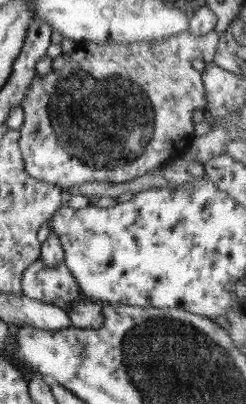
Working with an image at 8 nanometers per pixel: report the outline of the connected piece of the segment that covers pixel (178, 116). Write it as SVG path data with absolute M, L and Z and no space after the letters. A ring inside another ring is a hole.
M185 31L180 35L165 38L165 40L153 40L153 42L133 42L133 44L115 43L113 41L106 41L104 44L102 44L93 43L91 41L83 41L77 44L75 50L71 54L61 53L59 56L56 56L56 58L52 60L52 70L49 72L49 74L35 75L35 78L31 81L31 85L29 85L29 87L27 87L27 91L25 91L25 98L22 102L24 122L23 126L20 128L19 148L22 152L25 170L33 178L39 179L39 181L43 181L49 184L53 183L54 185L66 188L79 186L84 182L91 182L94 180L101 182L127 182L128 180L133 180L133 178L137 178L138 176L143 176L143 174L147 173L149 170L155 169L161 163L165 163L173 158L181 157L189 149L189 145L194 139L194 125L192 118L194 111L197 110L195 108L201 108L201 104L207 104L207 100L205 100L205 86L202 82L202 74L197 72L197 70L195 70L195 68L193 68L191 65L191 60L195 59L193 52L197 52L197 50L195 50L195 46L197 46L197 40L201 40L201 37L193 35L193 33L189 31Z

